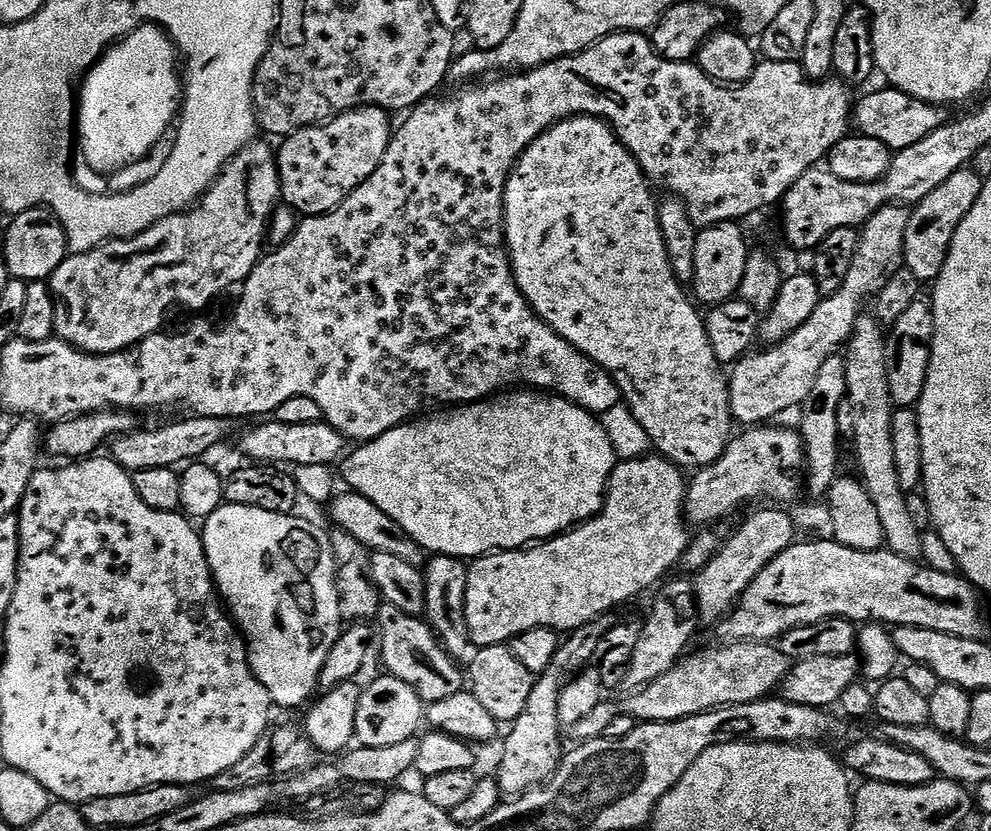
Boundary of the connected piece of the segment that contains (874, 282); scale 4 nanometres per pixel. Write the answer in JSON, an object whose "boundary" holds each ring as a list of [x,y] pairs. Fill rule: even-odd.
{"boundary":[[[891,204],[878,210],[878,214],[871,216],[859,229],[858,250],[854,250],[854,262],[850,265],[842,286],[834,290],[834,294],[820,299],[818,306],[814,306],[814,314],[810,314],[810,318],[806,318],[806,322],[802,322],[802,326],[798,326],[798,330],[794,330],[794,334],[787,336],[781,344],[765,347],[765,352],[753,351],[743,360],[736,361],[728,376],[728,397],[732,407],[732,419],[737,425],[764,426],[775,421],[772,420],[775,416],[780,416],[791,408],[799,409],[803,405],[818,379],[818,370],[822,370],[826,363],[826,358],[837,355],[847,345],[858,318],[865,315],[867,308],[864,307],[867,304],[869,307],[870,301],[879,294],[882,286],[886,286],[886,282],[890,282],[890,278],[894,278],[894,274],[898,274],[898,270],[904,267],[906,226],[910,226],[911,217],[911,211],[903,204]]]}

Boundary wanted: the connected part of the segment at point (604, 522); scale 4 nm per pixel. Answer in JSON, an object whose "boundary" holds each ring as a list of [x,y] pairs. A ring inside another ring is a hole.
{"boundary":[[[649,454],[639,456],[636,460],[620,460],[612,472],[612,479],[608,482],[604,508],[592,519],[585,520],[583,524],[573,527],[559,536],[537,543],[535,546],[529,546],[523,550],[501,550],[473,559],[468,569],[468,581],[466,582],[466,626],[470,626],[470,638],[473,645],[476,648],[485,648],[495,644],[507,645],[518,634],[526,634],[526,630],[534,630],[535,628],[555,628],[561,633],[568,634],[577,628],[586,626],[599,616],[611,613],[616,610],[612,608],[618,607],[619,604],[624,604],[627,600],[642,595],[647,588],[653,587],[652,589],[655,589],[669,575],[667,572],[672,567],[675,569],[679,565],[682,554],[688,549],[690,543],[690,528],[684,518],[685,495],[685,473],[672,461],[664,459],[663,456]]]}

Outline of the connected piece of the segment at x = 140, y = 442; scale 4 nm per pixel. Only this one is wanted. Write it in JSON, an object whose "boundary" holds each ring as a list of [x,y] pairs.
{"boundary":[[[198,416],[187,417],[189,420],[176,420],[173,424],[164,424],[161,428],[137,427],[135,432],[117,436],[111,441],[110,458],[118,462],[129,474],[138,470],[158,470],[159,468],[176,468],[189,462],[199,461],[211,448],[216,448],[220,440],[227,436],[235,437],[241,431],[241,421],[235,416]]]}

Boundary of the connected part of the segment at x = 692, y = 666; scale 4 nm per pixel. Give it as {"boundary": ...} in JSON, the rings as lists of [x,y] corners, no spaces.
{"boundary":[[[741,640],[724,642],[719,646],[721,648],[704,648],[701,652],[693,651],[685,655],[674,667],[666,670],[662,678],[654,678],[654,682],[645,688],[629,691],[629,696],[617,704],[608,698],[601,698],[598,706],[594,706],[594,710],[590,710],[590,714],[586,714],[570,730],[573,741],[601,739],[617,715],[633,716],[637,722],[674,722],[715,708],[767,700],[788,676],[790,661],[780,653],[775,643]]]}

